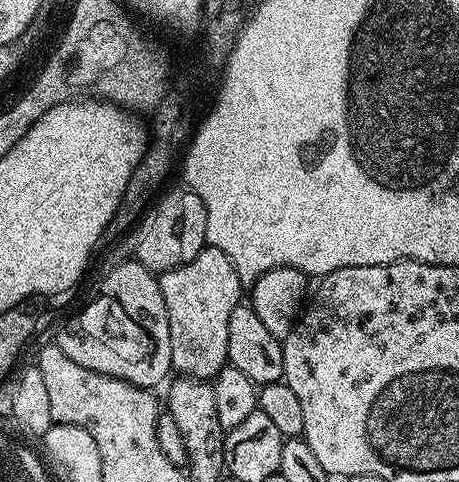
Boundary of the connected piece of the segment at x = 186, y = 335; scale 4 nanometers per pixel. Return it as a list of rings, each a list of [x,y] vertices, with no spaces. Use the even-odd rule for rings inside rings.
[[[206,246],[195,258],[191,258],[191,262],[187,262],[183,266],[173,268],[169,272],[162,272],[159,276],[161,282],[161,293],[163,294],[163,302],[167,306],[167,322],[171,326],[171,362],[173,363],[172,371],[181,376],[192,376],[194,380],[212,381],[214,377],[220,374],[222,368],[227,364],[229,355],[227,354],[227,322],[231,322],[231,310],[235,310],[237,305],[242,303],[243,285],[240,276],[237,275],[235,266],[231,262],[231,258],[227,258],[227,254],[223,254],[223,250],[218,248],[210,248]]]

